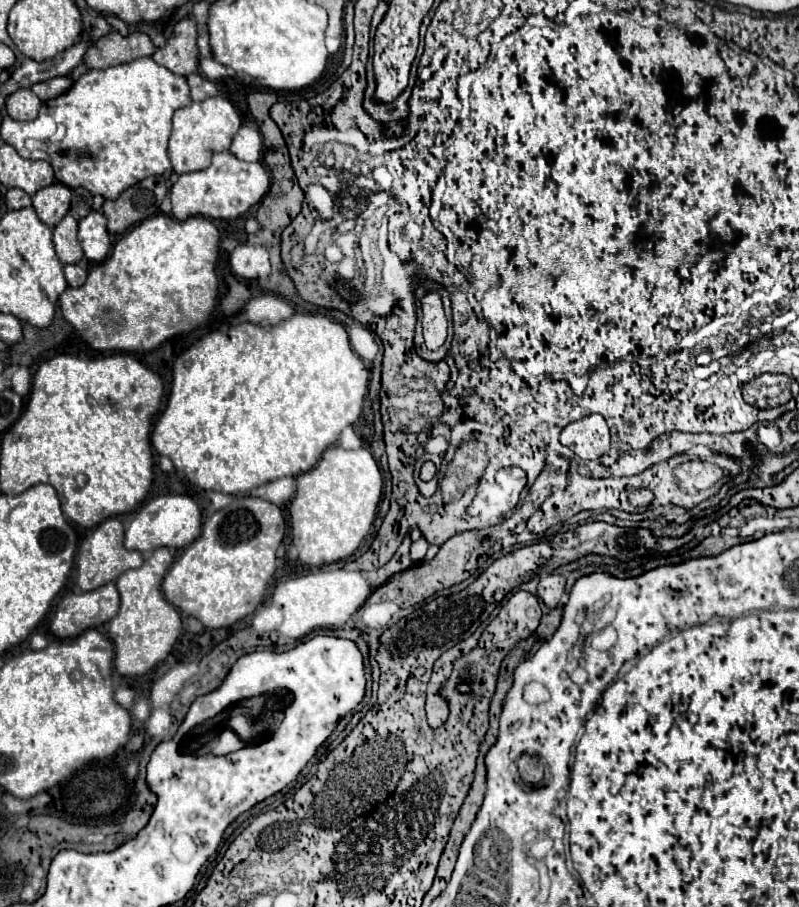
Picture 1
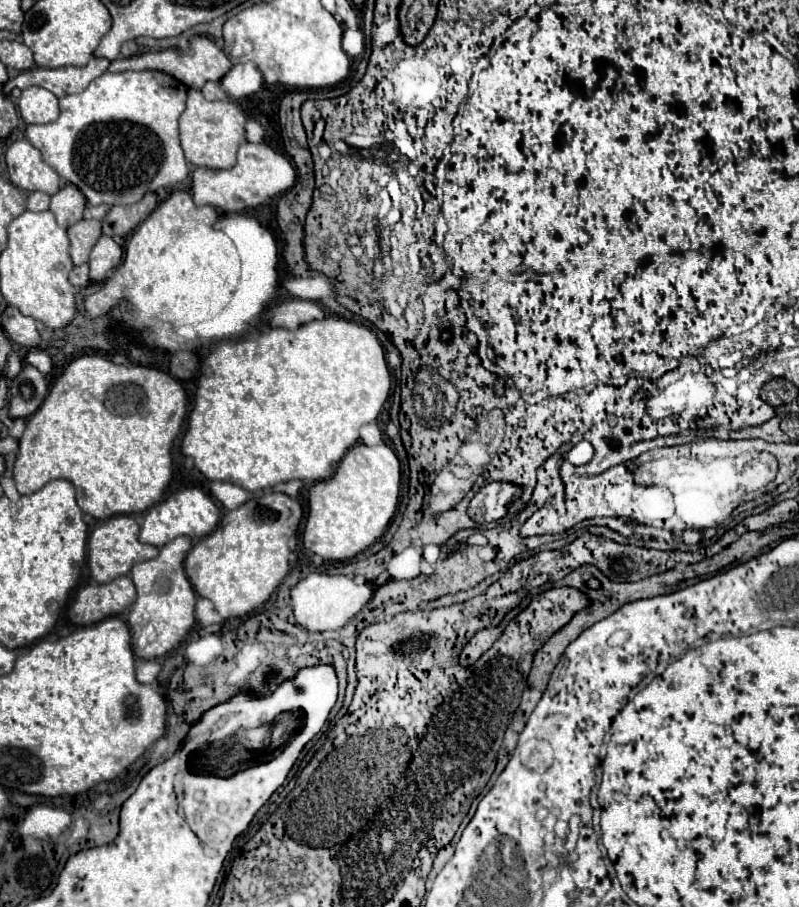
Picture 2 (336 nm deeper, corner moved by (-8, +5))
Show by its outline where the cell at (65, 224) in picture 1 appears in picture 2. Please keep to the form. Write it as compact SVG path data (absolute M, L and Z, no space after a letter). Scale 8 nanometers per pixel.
M81 219L79 223L71 225L67 229L67 235L69 235L69 241L71 241L71 259L75 265L83 265L87 263L89 259L89 253L93 249L93 245L97 243L97 237L101 237L101 221L87 221L87 219Z

